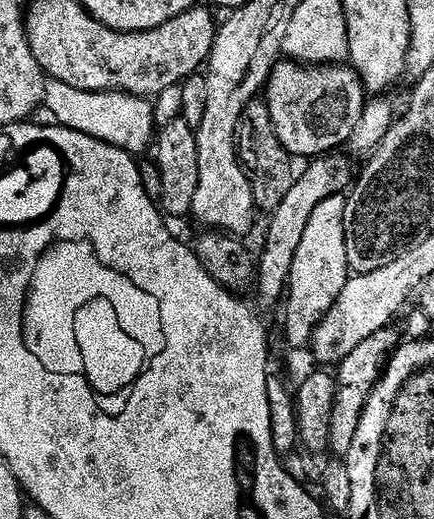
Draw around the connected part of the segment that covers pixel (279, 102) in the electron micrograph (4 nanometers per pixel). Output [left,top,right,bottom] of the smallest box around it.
[263,59,367,159]

